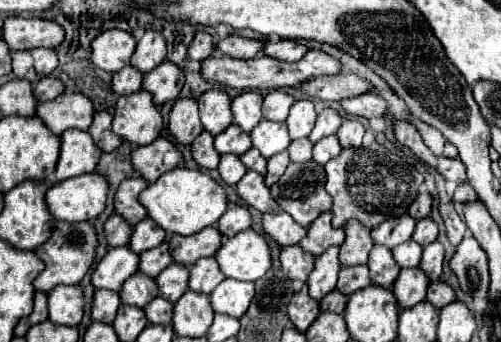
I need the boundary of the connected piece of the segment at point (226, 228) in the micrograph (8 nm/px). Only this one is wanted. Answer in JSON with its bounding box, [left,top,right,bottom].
[217,205,251,237]

